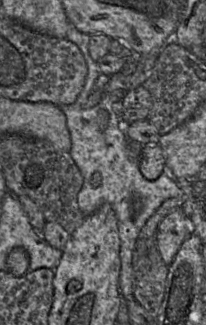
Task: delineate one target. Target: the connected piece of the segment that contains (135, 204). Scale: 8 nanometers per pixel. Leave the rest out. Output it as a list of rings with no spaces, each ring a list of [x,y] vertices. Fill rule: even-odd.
[[[69,22],[66,39],[79,47],[88,68],[84,87],[76,101],[72,104],[59,106],[62,112],[65,113],[70,133],[71,150],[69,154],[83,176],[83,185],[77,195],[77,203],[85,217],[93,214],[104,203],[110,204],[115,212],[120,238],[119,290],[125,300],[125,298],[130,298],[130,295],[134,295],[132,257],[140,230],[165,200],[183,198],[184,203],[187,196],[177,185],[175,178],[168,172],[166,167],[155,180],[147,180],[143,176],[139,168],[139,160],[131,157],[125,126],[113,107],[111,96],[104,95],[96,106],[83,109],[83,105],[94,89],[101,72],[98,63],[92,59],[89,52],[90,35],[79,31]],[[101,109],[107,110],[109,113],[109,121],[104,129],[101,129],[97,123],[97,115]]]

